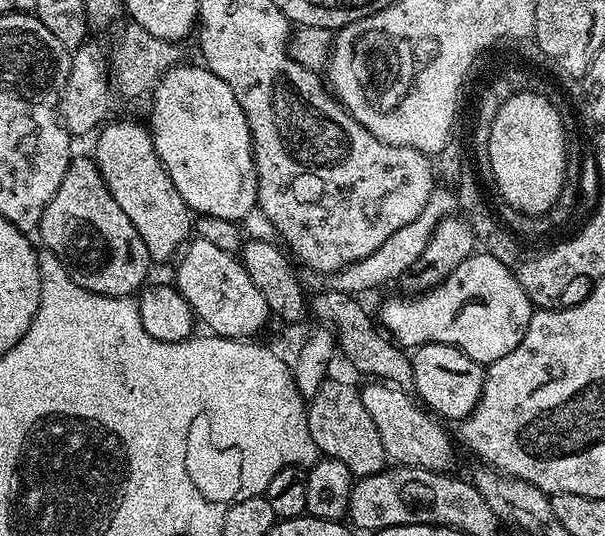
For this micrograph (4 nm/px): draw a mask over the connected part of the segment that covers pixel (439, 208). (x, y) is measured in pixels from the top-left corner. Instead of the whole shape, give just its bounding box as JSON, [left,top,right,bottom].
[333,186,458,292]

